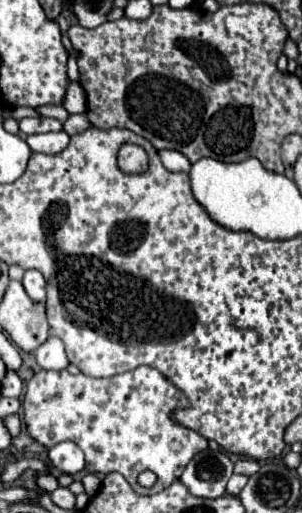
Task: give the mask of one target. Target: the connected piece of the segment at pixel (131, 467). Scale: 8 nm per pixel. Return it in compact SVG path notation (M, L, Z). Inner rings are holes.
M137 367L133 371L107 379L95 379L83 373L71 375L69 371L39 371L27 383L27 393L23 399L23 421L27 425L29 435L47 447L53 447L61 441L77 443L85 453L87 473L107 475L117 471L129 481L129 485L139 495L155 495L169 487L173 481L177 481L185 465L195 457L195 453L207 447L205 437L173 423L171 411L185 405L187 403L183 393L153 367ZM141 471L153 471L157 475L157 483L149 489L141 487L137 483L137 475Z

